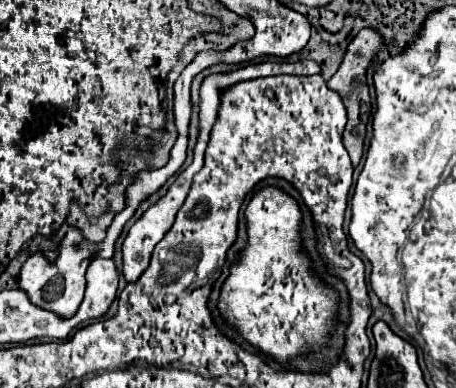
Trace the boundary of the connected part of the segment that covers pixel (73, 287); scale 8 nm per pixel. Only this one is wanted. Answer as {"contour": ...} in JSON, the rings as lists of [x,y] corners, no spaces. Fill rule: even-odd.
{"contour":[[[131,178],[131,184],[127,186],[127,192],[125,192],[125,208],[113,218],[111,226],[107,228],[107,234],[105,234],[105,240],[99,242],[99,244],[87,244],[85,242],[85,236],[79,232],[79,228],[71,226],[69,232],[65,234],[65,238],[59,242],[57,246],[57,260],[55,262],[49,262],[47,256],[43,252],[37,252],[37,254],[31,254],[29,260],[25,262],[21,274],[19,274],[19,286],[21,290],[27,290],[29,298],[37,304],[37,306],[43,306],[63,318],[69,318],[69,314],[75,314],[75,310],[79,308],[79,304],[83,302],[83,296],[85,296],[85,272],[87,272],[87,266],[93,258],[111,258],[113,256],[113,248],[115,248],[115,240],[117,236],[121,234],[121,228],[123,224],[133,216],[133,212],[137,210],[139,202],[145,200],[143,198],[143,190],[139,190],[139,184],[135,182],[135,178]],[[55,276],[61,276],[63,284],[55,284]]]}

